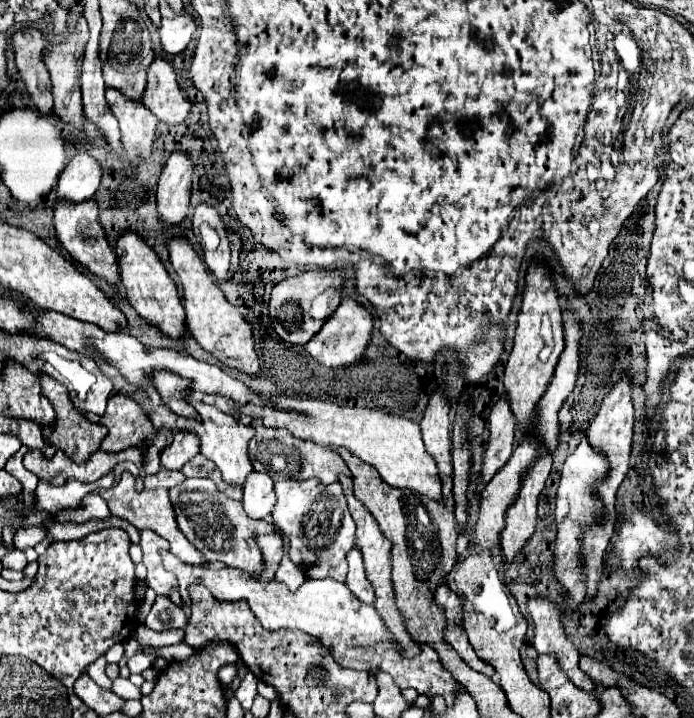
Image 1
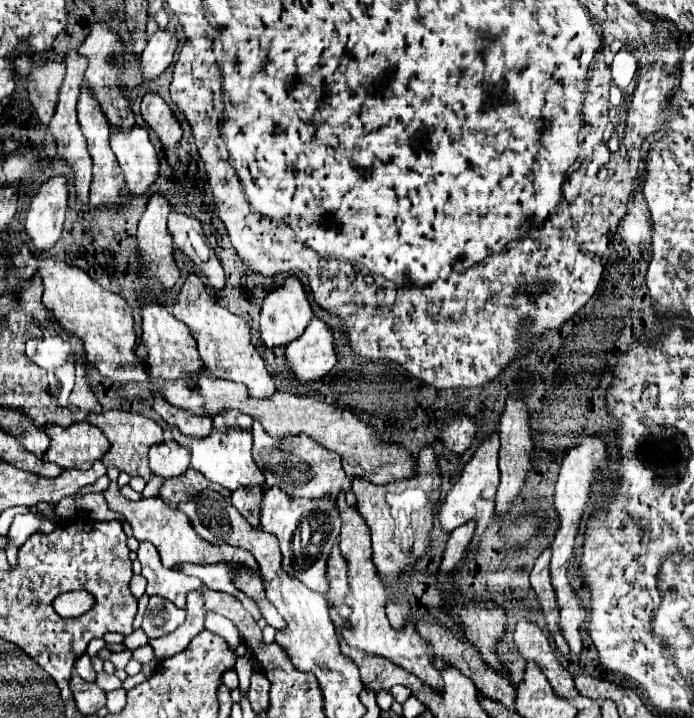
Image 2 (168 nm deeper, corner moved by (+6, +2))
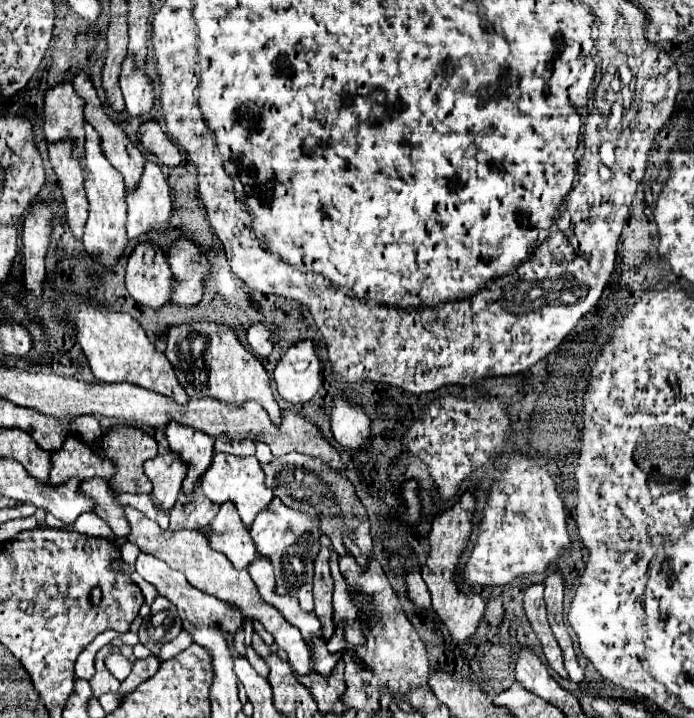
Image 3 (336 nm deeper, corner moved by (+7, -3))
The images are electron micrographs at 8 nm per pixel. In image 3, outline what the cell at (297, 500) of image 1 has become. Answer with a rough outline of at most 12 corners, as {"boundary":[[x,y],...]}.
{"boundary":[[275,497],[249,531],[277,591],[313,611],[319,519]]}

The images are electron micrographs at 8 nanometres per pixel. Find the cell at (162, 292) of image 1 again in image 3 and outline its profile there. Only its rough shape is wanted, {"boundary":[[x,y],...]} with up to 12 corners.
{"boundary":[[165,425],[169,447],[187,465],[183,491],[191,493],[211,463],[215,437]]}

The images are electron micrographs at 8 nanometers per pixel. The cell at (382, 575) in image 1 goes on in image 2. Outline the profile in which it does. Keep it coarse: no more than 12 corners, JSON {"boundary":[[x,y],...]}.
{"boundary":[[340,510],[352,614],[348,646],[384,656],[442,692],[433,650],[388,622],[392,590],[372,562],[368,524]]}

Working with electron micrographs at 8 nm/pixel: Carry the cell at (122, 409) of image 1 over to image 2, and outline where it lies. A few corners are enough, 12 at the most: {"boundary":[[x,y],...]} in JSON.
{"boundary":[[104,410],[88,422],[110,440],[106,468],[150,480],[148,448],[162,442],[154,420]]}

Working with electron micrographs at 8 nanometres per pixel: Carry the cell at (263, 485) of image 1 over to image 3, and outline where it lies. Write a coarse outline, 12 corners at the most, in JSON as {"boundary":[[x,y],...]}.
{"boundary":[[231,501],[209,523],[209,543],[245,569],[257,555]]}

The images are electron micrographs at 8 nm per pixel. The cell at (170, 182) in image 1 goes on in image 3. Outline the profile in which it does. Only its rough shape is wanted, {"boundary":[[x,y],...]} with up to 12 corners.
{"boundary":[[139,243],[125,283],[137,303],[163,307],[175,291],[167,257]]}

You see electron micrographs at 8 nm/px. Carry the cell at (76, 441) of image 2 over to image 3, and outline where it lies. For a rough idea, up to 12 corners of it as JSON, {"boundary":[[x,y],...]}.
{"boundary":[[69,435],[51,453],[49,483],[109,479],[115,463]]}

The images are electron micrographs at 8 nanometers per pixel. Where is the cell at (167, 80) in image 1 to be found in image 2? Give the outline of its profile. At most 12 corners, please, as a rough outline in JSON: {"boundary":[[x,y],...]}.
{"boundary":[[158,94],[144,96],[140,114],[166,148],[182,128]]}

